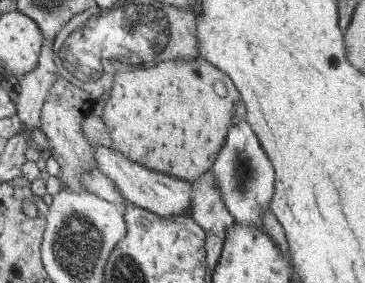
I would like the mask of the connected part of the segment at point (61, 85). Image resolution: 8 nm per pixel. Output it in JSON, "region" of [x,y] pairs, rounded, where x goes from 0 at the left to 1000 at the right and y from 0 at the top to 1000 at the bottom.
{"region":[[[164,265],[153,276],[148,300],[132,325],[132,343],[112,378],[112,406],[107,413],[107,456],[126,484],[140,530],[126,551],[132,562],[153,562],[162,583],[159,633],[175,647],[175,661],[195,678],[219,682],[241,678],[227,657],[222,629],[227,615],[241,615],[260,594],[260,562],[255,555],[255,527],[241,509],[222,456],[219,435],[227,428],[236,396],[219,392],[219,371],[252,371],[236,350],[241,329],[219,329],[211,304],[197,300]]]}

